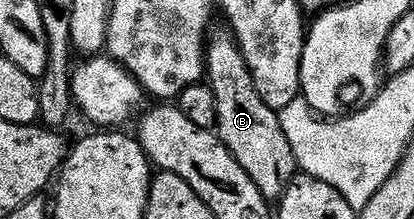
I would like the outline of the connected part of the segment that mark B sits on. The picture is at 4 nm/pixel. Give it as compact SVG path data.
M215 24L205 36L205 80L212 87L212 95L216 95L216 111L218 138L228 147L230 154L252 175L252 183L260 187L260 195L274 203L282 196L288 183L296 175L296 166L292 147L288 147L288 139L284 139L284 131L280 131L280 119L277 112L261 98L256 91L253 77L249 73L248 63L238 46L238 39L233 29L225 24Z

